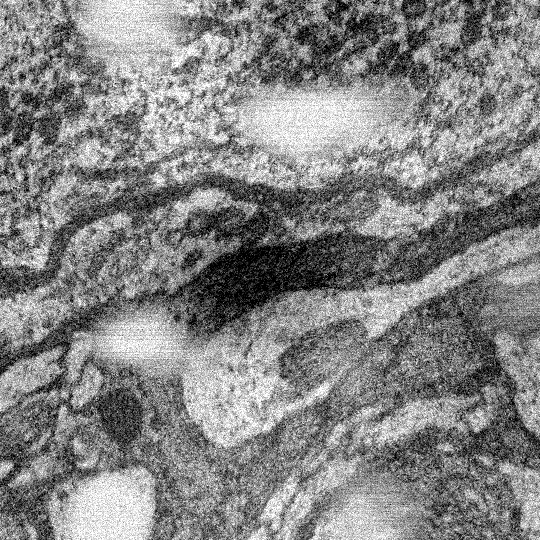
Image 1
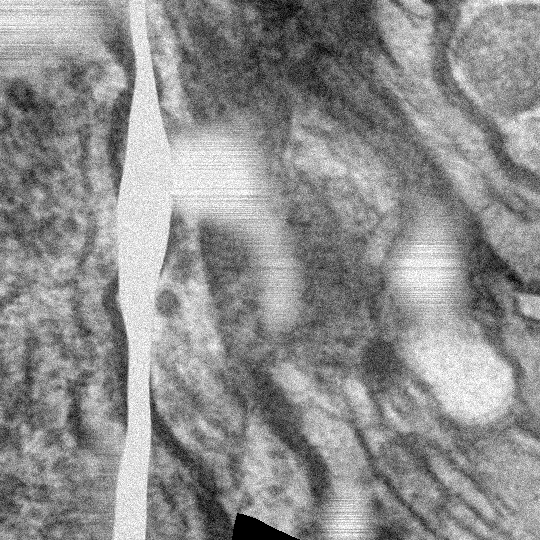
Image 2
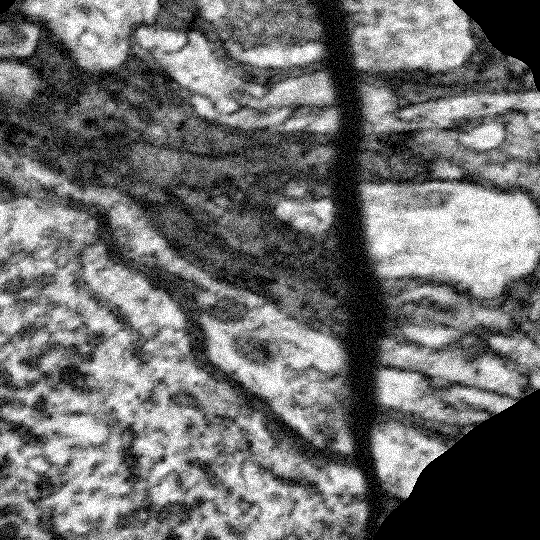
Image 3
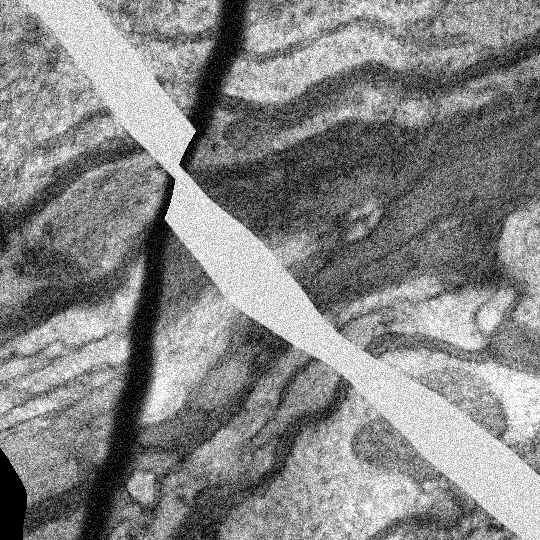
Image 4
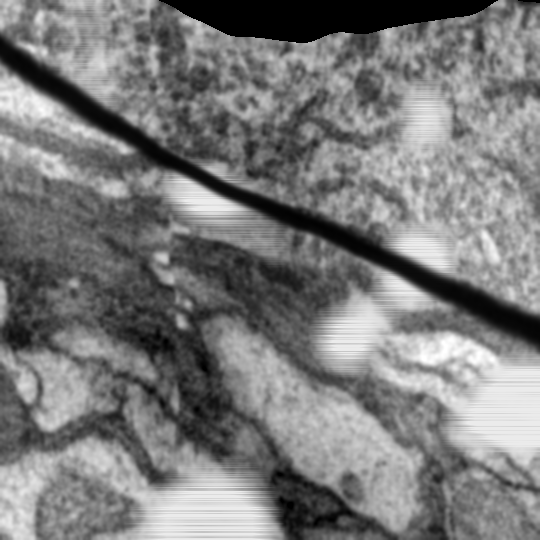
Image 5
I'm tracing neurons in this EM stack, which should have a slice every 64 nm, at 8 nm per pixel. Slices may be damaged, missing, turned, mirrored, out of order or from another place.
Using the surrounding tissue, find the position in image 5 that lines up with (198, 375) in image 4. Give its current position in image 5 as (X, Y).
(274, 430)

